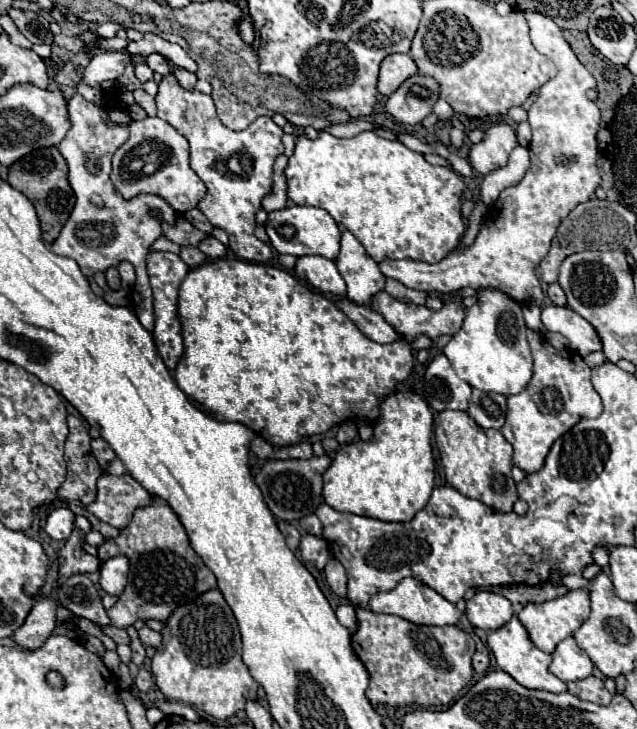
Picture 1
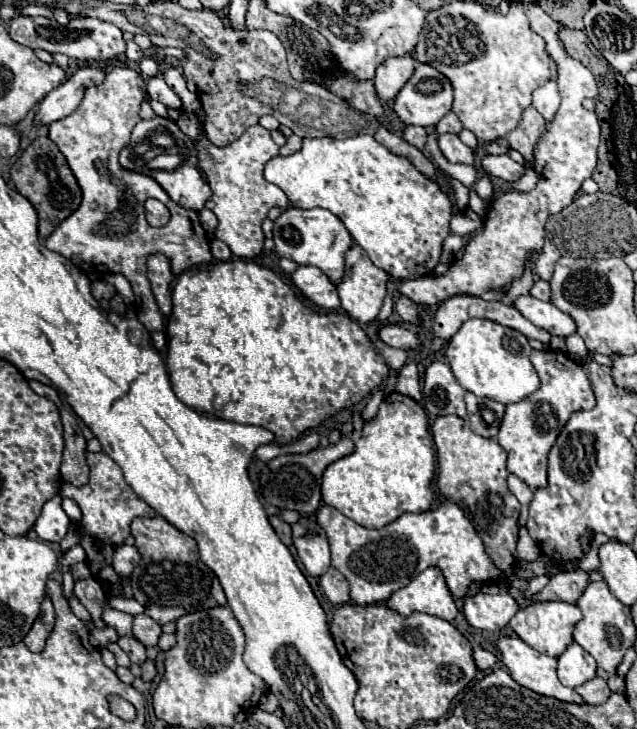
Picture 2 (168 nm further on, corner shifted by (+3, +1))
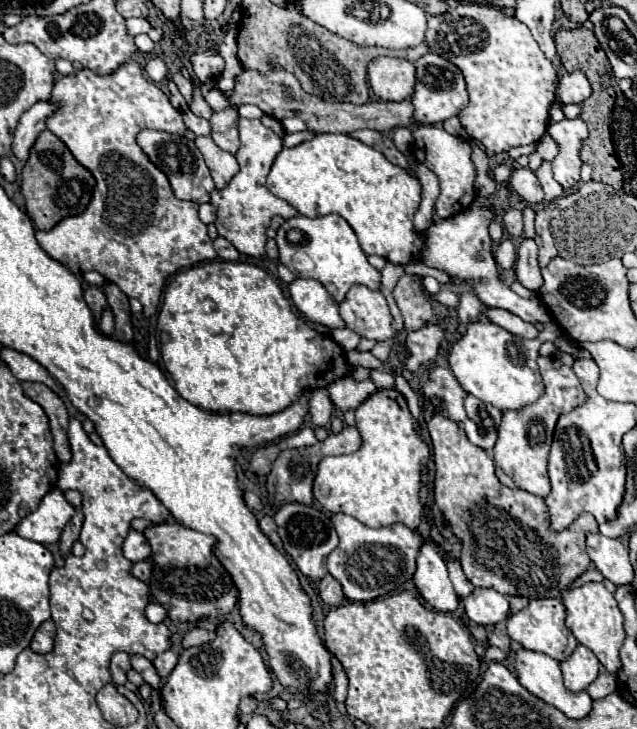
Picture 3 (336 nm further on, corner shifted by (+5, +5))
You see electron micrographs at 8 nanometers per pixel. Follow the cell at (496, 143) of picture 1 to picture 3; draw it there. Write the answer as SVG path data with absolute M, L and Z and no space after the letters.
M514 168L510 174L510 186L530 204L540 204L544 192L530 168Z

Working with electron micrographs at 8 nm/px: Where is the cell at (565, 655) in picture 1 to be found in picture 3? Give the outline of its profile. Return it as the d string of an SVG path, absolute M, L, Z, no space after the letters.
M578 644L576 650L564 662L560 662L560 668L564 674L566 688L578 692L578 690L586 690L586 686L596 680L600 662L592 650Z

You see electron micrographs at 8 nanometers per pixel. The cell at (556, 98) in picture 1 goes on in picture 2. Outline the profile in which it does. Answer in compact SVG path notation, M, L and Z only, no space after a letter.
M524 4L524 12L532 24L532 30L538 32L546 40L546 52L558 64L558 86L562 104L552 122L548 122L548 132L542 136L536 154L534 154L534 170L538 174L538 184L532 192L506 192L496 198L486 214L484 232L468 242L464 248L464 258L450 264L448 272L440 278L424 276L420 280L406 280L398 286L400 294L408 296L410 300L434 306L452 296L466 294L466 296L482 296L488 290L502 288L504 284L512 282L524 272L524 260L530 252L538 252L544 242L544 222L550 214L560 212L566 208L576 192L580 190L582 182L592 176L596 168L596 148L600 142L600 124L594 112L584 110L584 98L596 98L598 88L592 72L582 66L578 60L572 60L564 46L558 40L558 24L538 6L538 4Z

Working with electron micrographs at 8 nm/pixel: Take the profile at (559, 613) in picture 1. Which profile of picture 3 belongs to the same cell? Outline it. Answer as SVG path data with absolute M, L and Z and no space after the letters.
M536 598L536 600L532 600L524 610L508 616L506 628L508 628L508 636L512 640L516 640L520 646L524 646L528 650L544 652L544 654L548 654L560 662L566 660L566 656L570 656L570 652L574 652L574 648L578 644L574 634L566 626L566 606L558 598Z

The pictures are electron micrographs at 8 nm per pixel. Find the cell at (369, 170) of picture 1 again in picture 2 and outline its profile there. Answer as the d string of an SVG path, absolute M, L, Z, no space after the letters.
M362 134L344 140L336 138L306 138L302 148L290 156L276 156L266 164L264 178L282 188L294 208L326 208L338 218L352 234L354 242L366 250L370 260L386 270L390 276L406 278L410 274L430 274L440 260L442 242L448 234L452 218L452 200L442 188L420 174L406 158L392 154L374 136Z

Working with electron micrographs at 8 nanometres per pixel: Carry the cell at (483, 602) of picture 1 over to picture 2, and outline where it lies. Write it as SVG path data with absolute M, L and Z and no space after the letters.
M476 594L464 602L464 616L470 626L496 632L502 630L510 618L518 612L518 604L508 594Z

